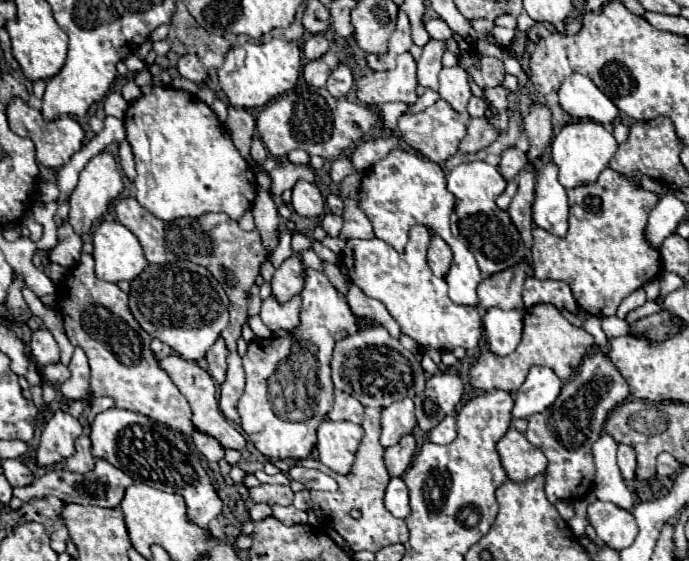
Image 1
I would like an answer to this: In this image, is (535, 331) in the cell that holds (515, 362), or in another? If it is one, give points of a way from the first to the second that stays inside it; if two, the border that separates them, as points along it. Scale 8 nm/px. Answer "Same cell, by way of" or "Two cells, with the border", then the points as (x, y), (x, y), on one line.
Same cell, by way of (529, 347)

